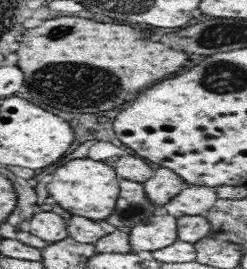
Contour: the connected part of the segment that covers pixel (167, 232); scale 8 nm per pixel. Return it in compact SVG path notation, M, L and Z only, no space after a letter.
M158 214L131 228L129 242L134 253L140 250L154 252L179 240L177 219L170 214Z

